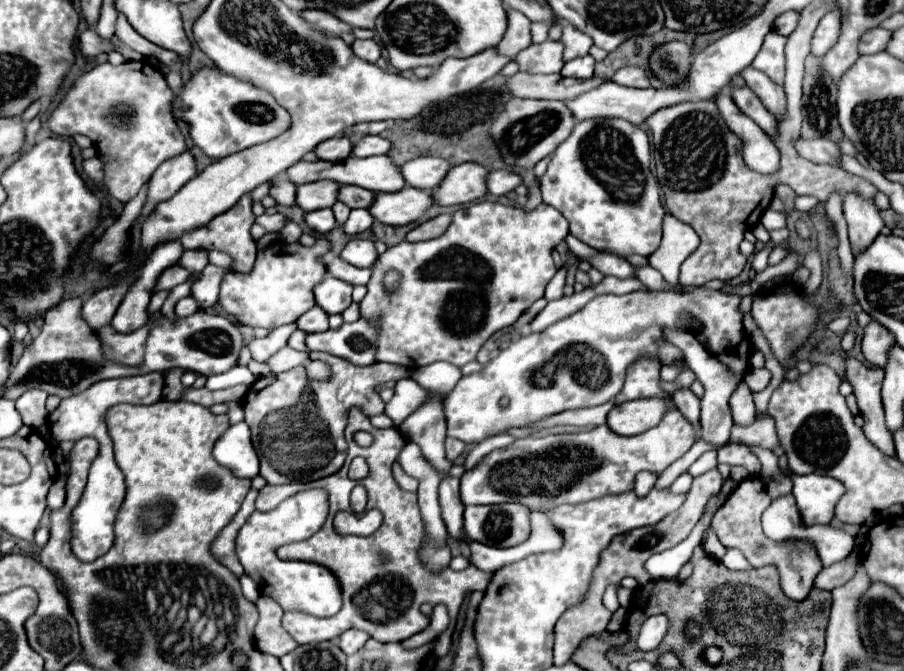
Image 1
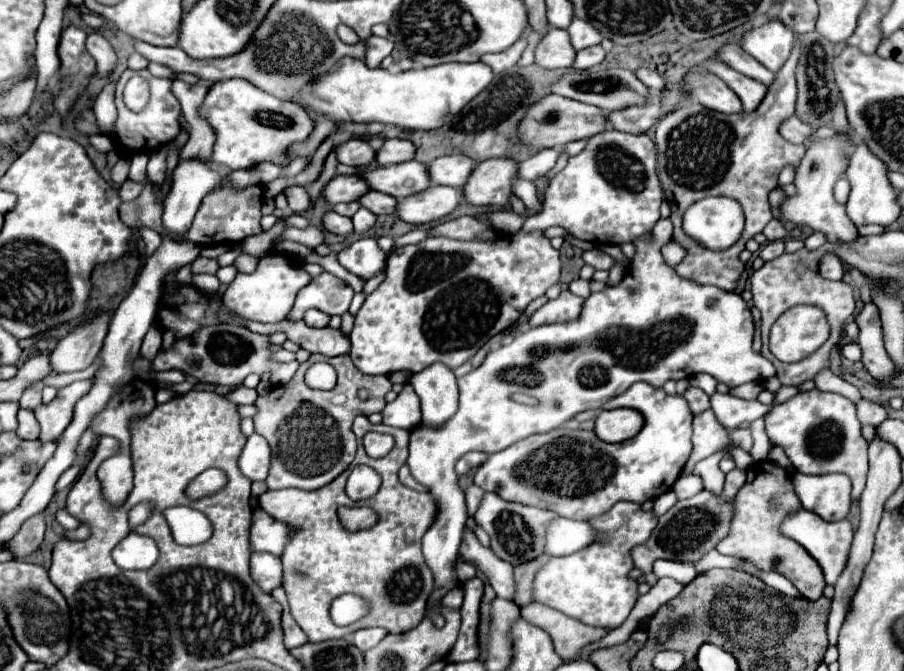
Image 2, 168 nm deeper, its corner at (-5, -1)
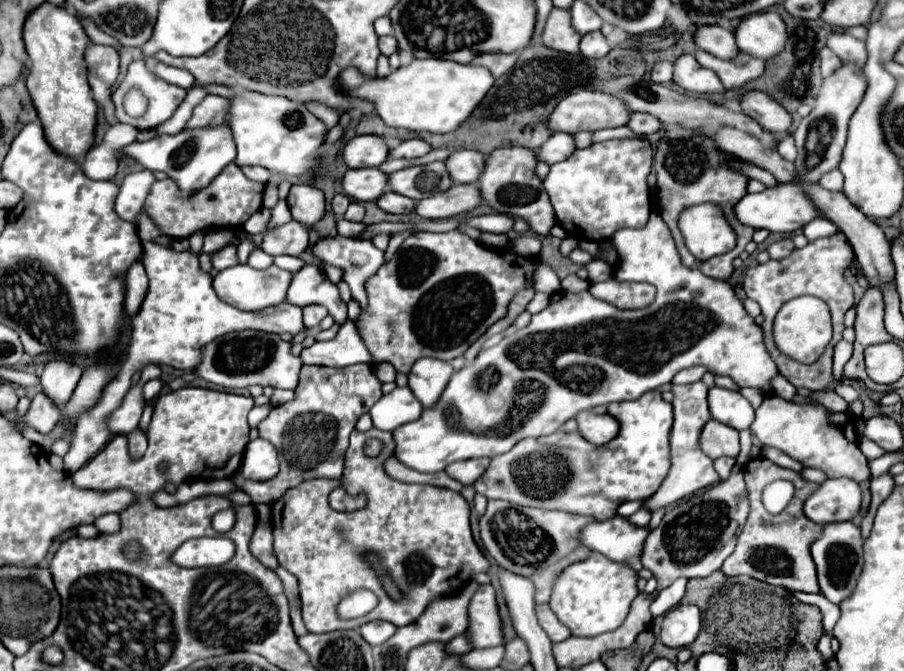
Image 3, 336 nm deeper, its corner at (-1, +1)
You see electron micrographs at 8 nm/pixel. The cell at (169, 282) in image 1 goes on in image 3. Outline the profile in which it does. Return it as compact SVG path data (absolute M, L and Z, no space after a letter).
M227 245L223 247L221 251L217 251L213 255L213 267L217 271L221 269L227 269L227 267L233 267L233 265L239 265L239 259L237 259L237 249L233 245Z

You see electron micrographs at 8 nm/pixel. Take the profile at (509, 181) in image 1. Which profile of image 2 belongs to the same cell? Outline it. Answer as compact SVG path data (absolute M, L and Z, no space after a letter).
M543 149L539 151L537 155L533 155L531 159L519 163L517 167L517 177L519 179L529 179L529 181L535 181L539 177L543 177L557 161L559 157L559 151L555 149Z

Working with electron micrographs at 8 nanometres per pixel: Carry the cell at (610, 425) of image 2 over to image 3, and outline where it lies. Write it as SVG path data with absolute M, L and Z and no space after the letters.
M581 411L575 417L579 433L593 445L607 445L619 433L619 423L611 415L597 415L593 411Z

